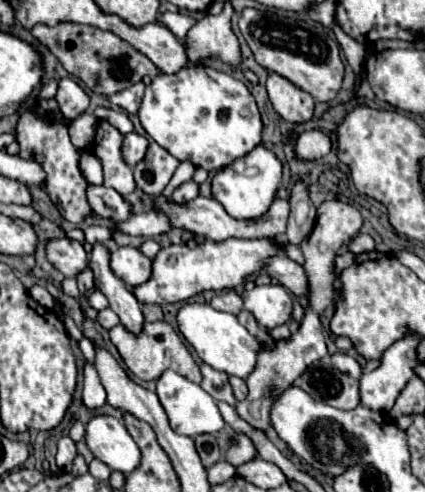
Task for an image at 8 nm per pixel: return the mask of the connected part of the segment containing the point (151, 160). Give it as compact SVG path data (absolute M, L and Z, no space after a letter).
M151 142L145 158L133 168L135 182L147 196L157 196L165 190L177 166L179 160L175 156L171 156L157 142Z

